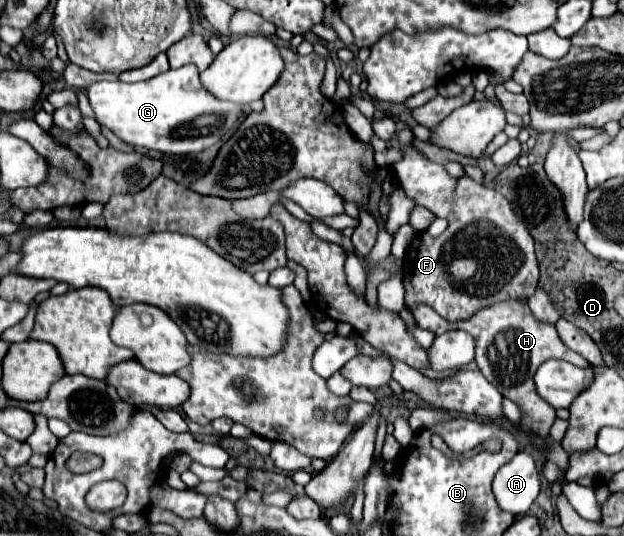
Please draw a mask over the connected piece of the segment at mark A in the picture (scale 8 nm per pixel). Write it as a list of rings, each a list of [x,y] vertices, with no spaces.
[[[520,452],[516,458],[506,462],[496,472],[492,492],[496,494],[496,502],[504,512],[514,516],[528,512],[540,494],[540,472],[536,470],[534,458]]]

